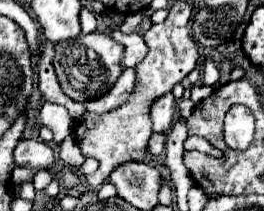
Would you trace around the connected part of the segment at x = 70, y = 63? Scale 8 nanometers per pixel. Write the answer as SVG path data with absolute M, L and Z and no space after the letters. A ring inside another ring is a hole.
M91 33L91 35L79 35L75 39L67 39L65 43L57 43L53 67L55 67L57 79L61 83L61 89L71 99L85 103L85 101L101 97L103 93L107 93L111 89L111 85L123 73L121 57L123 57L121 43L117 43L115 39L111 39L105 33Z

